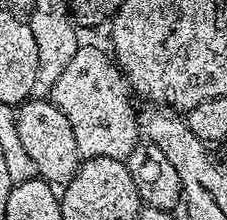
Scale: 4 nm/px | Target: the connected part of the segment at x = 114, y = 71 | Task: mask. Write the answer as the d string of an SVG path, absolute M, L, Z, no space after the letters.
M80 44L68 66L49 89L49 100L70 122L82 158L126 160L137 147L141 137L139 117L131 105L132 98L124 78L106 50Z

